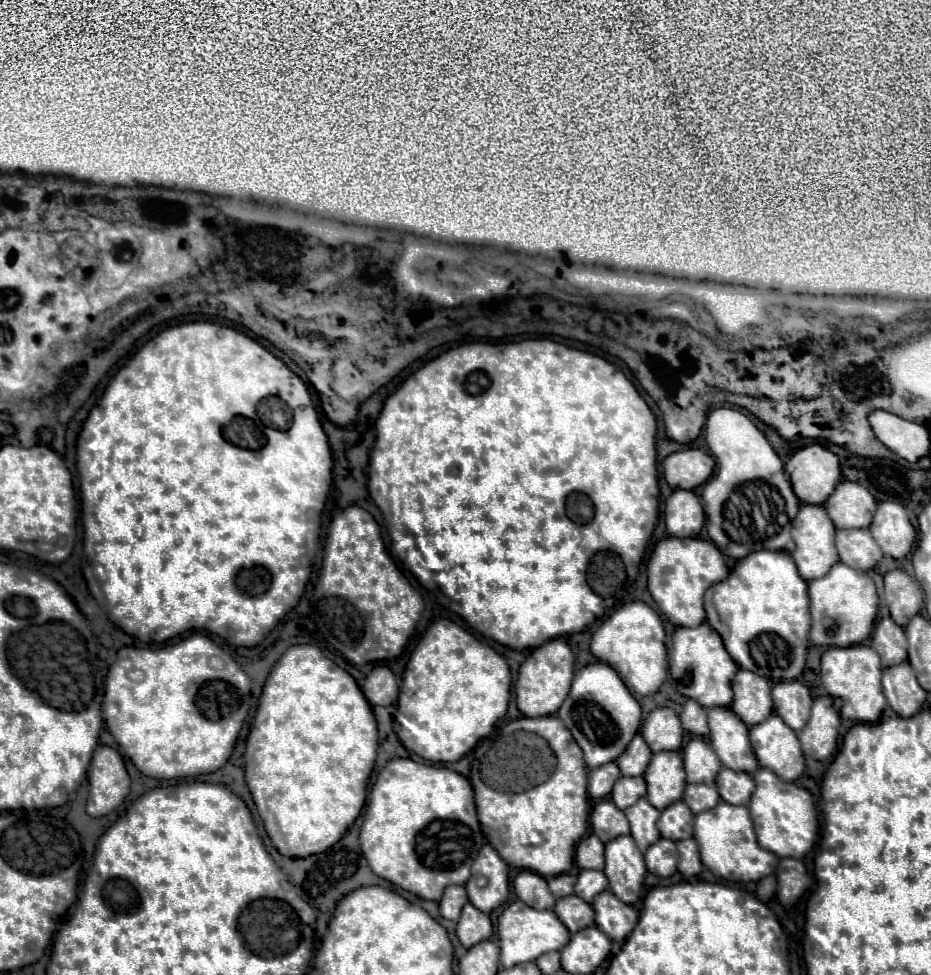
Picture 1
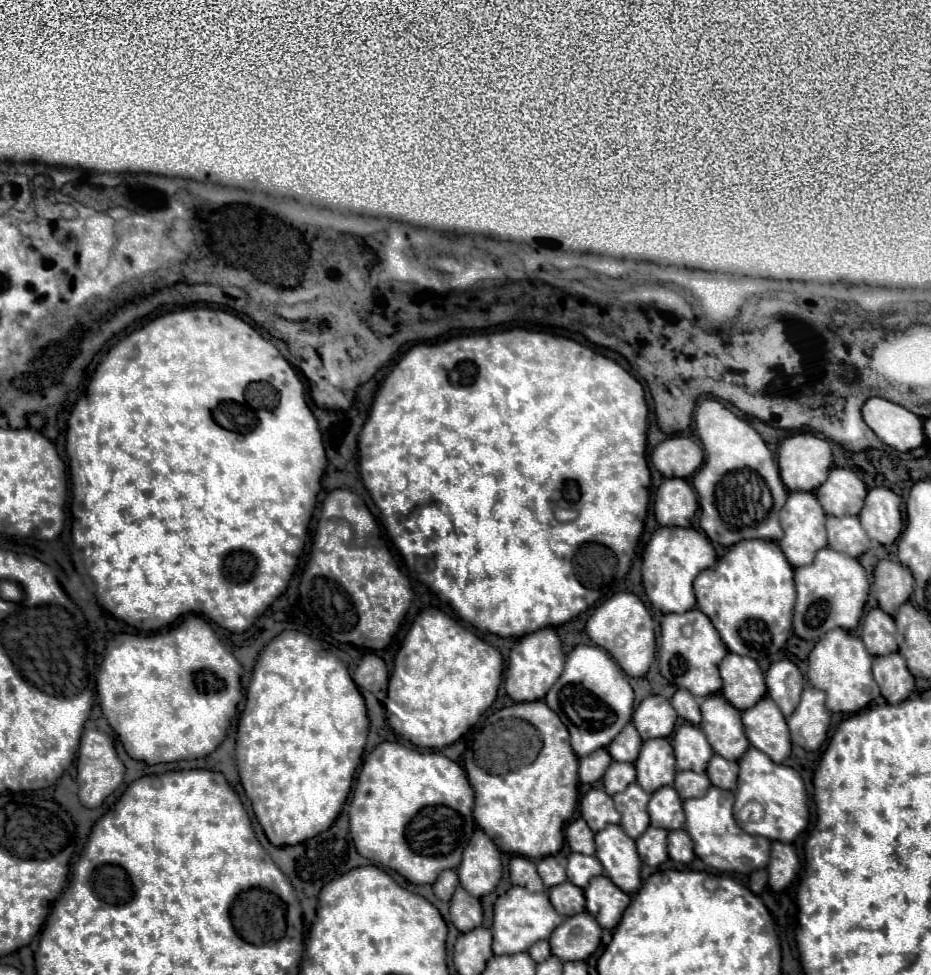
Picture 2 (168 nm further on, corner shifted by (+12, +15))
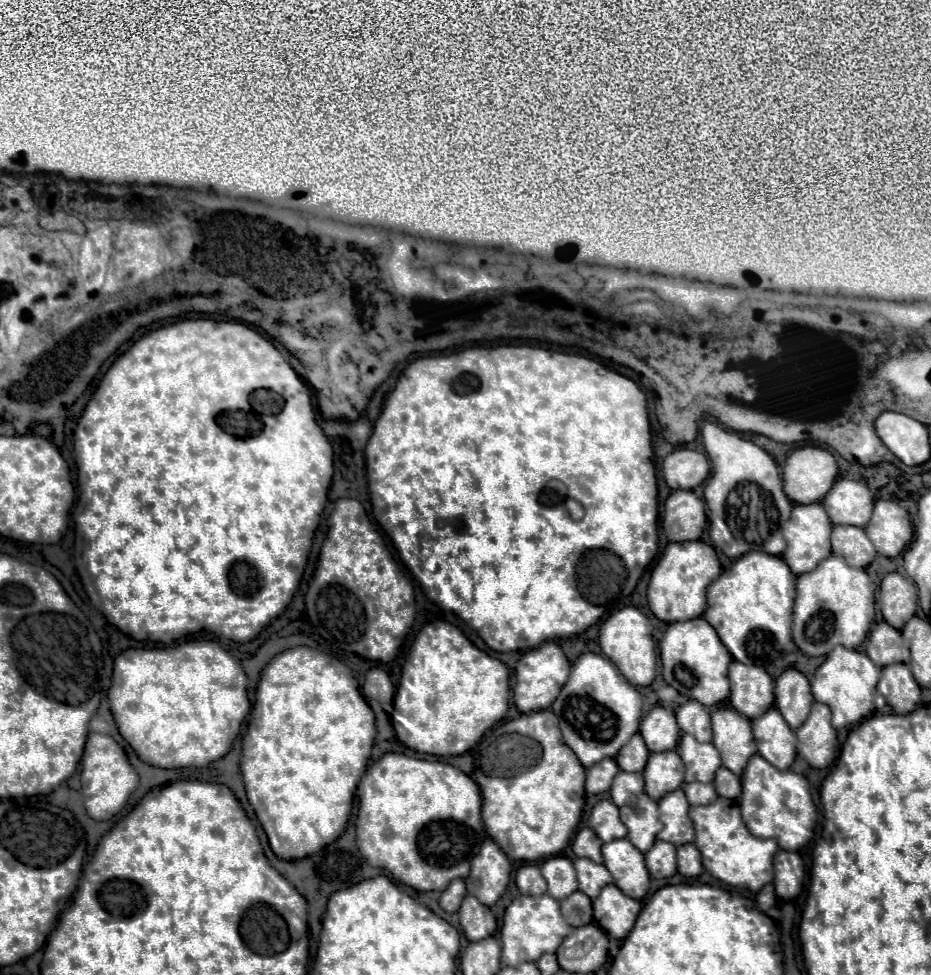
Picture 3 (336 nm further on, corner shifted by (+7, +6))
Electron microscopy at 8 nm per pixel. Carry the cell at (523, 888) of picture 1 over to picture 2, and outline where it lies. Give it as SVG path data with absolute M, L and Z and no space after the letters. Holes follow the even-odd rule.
M515 856L509 862L509 874L511 874L511 882L517 886L527 888L529 892L541 892L543 890L543 880L539 880L537 868L531 860L523 858L523 856Z

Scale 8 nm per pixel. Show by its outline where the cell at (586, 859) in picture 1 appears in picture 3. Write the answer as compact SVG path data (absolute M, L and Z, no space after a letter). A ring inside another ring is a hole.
M590 827L580 829L574 843L572 843L572 851L576 857L586 857L596 863L602 863L600 847L602 847L602 841L596 837L596 833Z

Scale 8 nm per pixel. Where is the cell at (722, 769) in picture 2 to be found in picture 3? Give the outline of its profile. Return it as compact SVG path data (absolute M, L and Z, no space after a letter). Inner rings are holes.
M720 767L716 771L714 785L716 785L716 791L720 797L726 797L726 799L738 799L740 797L740 777L734 775L726 767Z

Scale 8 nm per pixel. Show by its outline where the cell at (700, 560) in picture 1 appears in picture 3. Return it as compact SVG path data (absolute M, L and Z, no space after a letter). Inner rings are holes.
M704 541L668 543L660 561L652 569L647 599L650 611L660 621L688 621L700 617L706 609L706 587L722 573L716 551Z

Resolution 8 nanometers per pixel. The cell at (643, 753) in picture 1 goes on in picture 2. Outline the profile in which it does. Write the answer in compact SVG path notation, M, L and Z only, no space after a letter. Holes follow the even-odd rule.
M629 722L623 732L609 744L609 752L611 752L611 758L613 760L619 760L619 762L635 762L637 756L639 756L639 748L641 748L641 738L639 738L639 732L635 732L635 726Z

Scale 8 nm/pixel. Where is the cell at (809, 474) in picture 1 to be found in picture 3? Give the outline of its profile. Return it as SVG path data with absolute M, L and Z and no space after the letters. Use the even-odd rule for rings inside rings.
M798 447L784 463L784 493L794 503L820 503L836 481L838 465L822 447Z

